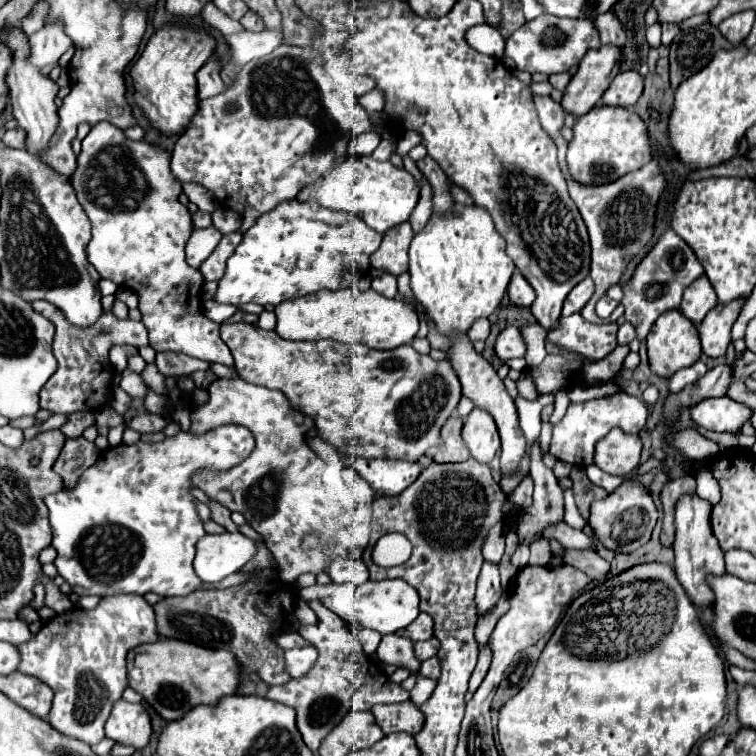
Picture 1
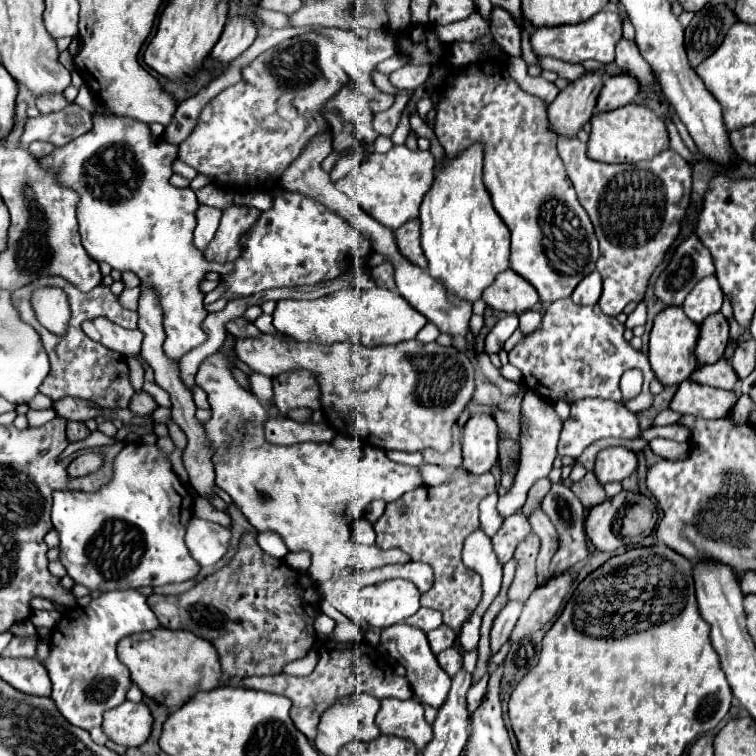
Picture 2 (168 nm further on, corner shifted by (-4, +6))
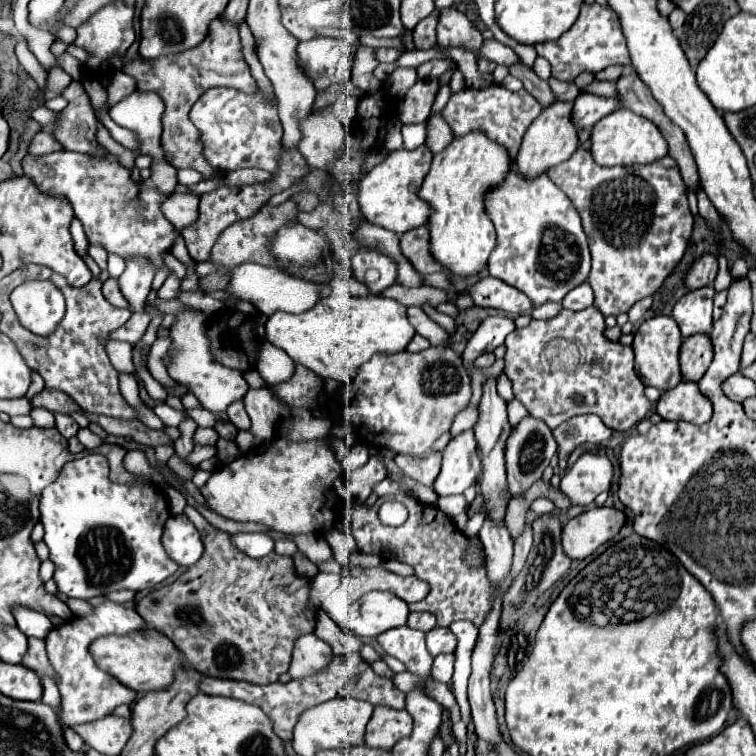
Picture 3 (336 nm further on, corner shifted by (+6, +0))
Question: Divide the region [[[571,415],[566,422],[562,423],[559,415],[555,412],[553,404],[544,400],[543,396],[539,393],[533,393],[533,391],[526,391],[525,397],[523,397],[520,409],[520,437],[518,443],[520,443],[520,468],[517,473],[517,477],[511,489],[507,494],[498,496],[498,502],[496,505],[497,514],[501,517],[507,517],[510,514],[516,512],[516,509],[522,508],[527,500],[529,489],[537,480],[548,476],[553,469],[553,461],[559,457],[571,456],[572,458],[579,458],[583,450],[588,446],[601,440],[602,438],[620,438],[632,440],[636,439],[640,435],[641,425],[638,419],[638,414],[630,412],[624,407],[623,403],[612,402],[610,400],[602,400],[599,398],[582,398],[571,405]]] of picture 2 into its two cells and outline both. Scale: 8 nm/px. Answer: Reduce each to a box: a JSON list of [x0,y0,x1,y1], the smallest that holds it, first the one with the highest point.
[[497,391,562,517],[557,398,641,458]]

